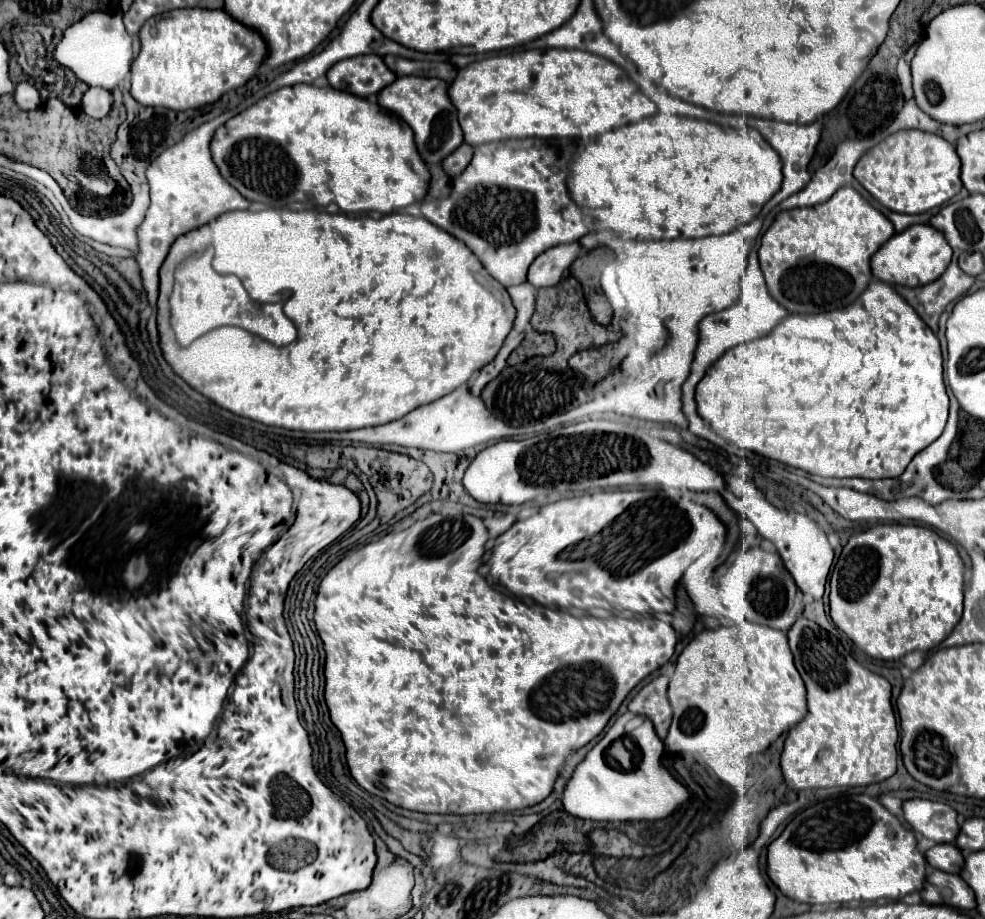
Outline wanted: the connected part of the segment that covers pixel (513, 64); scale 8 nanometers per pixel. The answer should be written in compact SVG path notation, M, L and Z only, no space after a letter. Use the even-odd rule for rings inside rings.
M569 48L523 50L477 60L459 70L449 96L471 146L503 138L593 138L657 112L621 66Z

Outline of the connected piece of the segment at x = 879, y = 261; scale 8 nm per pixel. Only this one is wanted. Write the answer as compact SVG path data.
M915 224L907 230L889 238L871 258L873 276L887 284L901 284L901 286L925 286L937 280L939 274L945 272L947 264L951 262L951 246L947 244L945 236L931 228L929 224Z

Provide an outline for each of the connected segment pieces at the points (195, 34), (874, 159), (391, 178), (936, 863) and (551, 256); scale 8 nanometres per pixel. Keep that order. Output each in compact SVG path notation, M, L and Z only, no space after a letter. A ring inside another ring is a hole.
M205 8L171 10L169 14L147 20L139 32L139 38L141 38L141 52L131 64L131 96L143 106L191 110L213 104L225 92L247 84L267 58L267 42L263 40L263 36L257 30L247 28L245 24L231 18L225 10L205 10Z
M899 130L873 146L855 166L859 184L889 210L919 214L937 208L961 192L961 160L951 142L923 130Z
M295 84L267 94L257 104L217 128L211 152L223 178L233 188L251 202L263 202L275 208L287 206L291 194L295 200L311 200L319 206L333 202L345 212L377 210L389 214L421 202L423 196L427 196L431 182L431 172L417 152L411 126L379 104L371 104L365 98L331 86Z
M935 844L931 850L925 852L925 858L933 868L955 874L959 874L965 864L963 852L955 844Z
M579 242L571 244L559 244L549 248L547 252L539 254L535 262L529 268L527 280L535 288L547 288L547 286L557 286L565 270L573 264L573 260L579 256Z

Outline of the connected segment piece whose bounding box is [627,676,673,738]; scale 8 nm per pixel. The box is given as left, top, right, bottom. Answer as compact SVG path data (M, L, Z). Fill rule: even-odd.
M659 676L651 680L647 686L643 686L627 706L633 714L647 716L653 722L659 738L667 736L667 728L671 726L671 718L673 718L673 710L667 698L667 686L669 686L669 678Z

